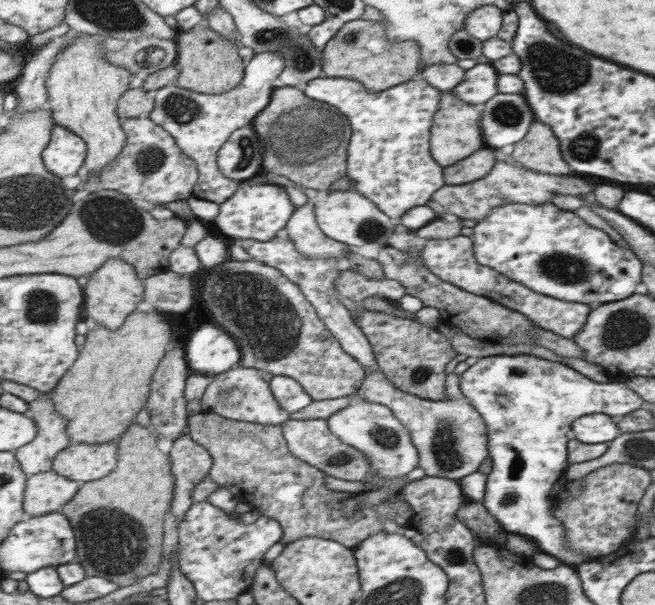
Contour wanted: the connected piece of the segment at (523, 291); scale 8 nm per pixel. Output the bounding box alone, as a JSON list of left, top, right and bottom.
[421,235,593,339]

